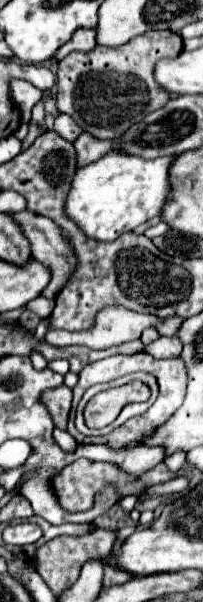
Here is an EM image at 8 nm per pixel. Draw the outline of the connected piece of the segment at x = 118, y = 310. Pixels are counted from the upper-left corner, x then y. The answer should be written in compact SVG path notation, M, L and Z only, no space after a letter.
M107 306L107 310L99 312L99 318L95 320L95 326L91 330L85 332L67 332L67 330L49 330L45 334L45 342L49 342L51 346L71 346L71 344L81 344L81 346L89 346L95 350L105 350L109 346L117 346L123 342L131 342L131 340L139 340L141 332L149 326L155 326L157 332L161 336L175 336L177 326L181 326L181 318L167 318L167 322L155 322L155 318L151 318L149 314L139 314L139 312L131 312L123 306Z

